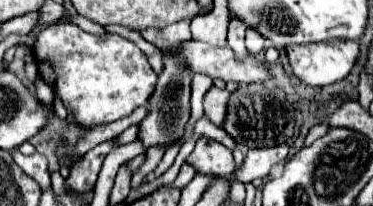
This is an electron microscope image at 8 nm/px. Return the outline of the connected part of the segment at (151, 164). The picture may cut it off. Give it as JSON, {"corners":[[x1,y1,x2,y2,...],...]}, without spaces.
{"corners":[[164,146,151,147,146,152,146,160,143,165,132,175,131,190,137,190,151,173,155,170,164,156,166,148]]}

